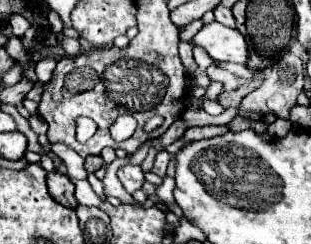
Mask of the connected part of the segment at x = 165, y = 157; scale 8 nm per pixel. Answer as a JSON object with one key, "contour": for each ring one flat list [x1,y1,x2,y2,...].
{"contour":[[161,151,157,157,155,157,155,165,153,165,153,171,159,175,159,177,165,177,165,169,169,165,169,159,171,155,167,151]]}

